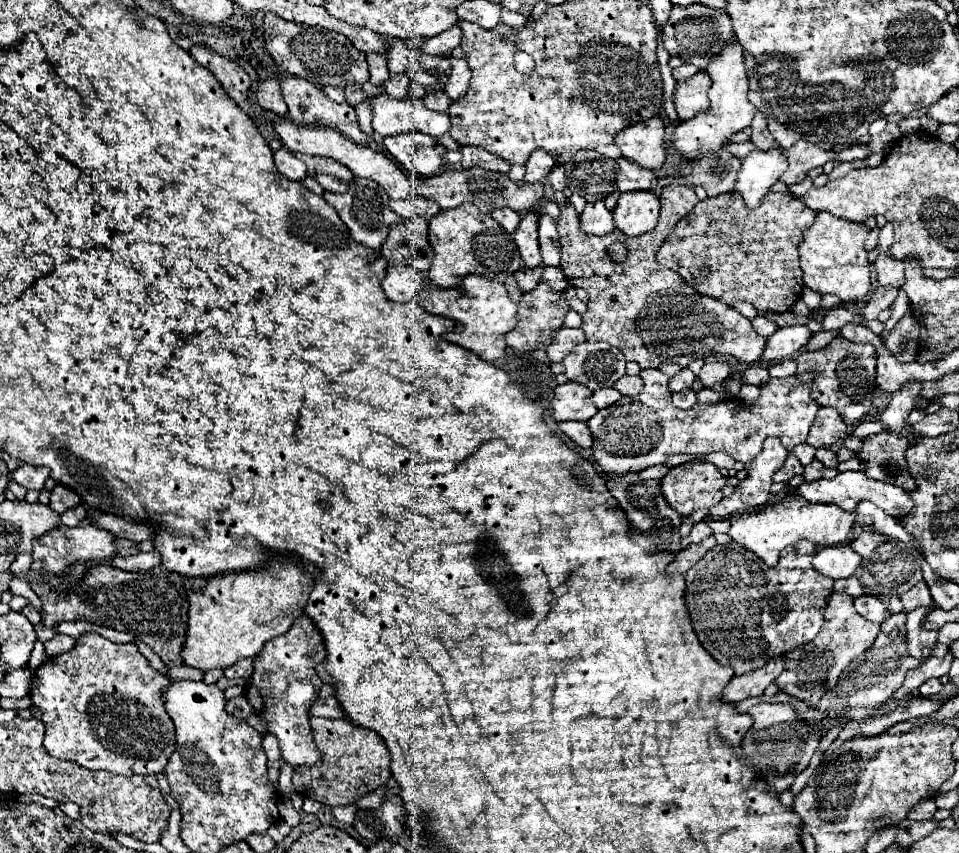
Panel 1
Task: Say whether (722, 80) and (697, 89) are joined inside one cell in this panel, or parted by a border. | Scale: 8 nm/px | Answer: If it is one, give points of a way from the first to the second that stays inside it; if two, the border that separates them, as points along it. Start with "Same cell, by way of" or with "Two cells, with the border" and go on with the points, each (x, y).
Two cells, with the border (680, 121), (690, 120), (693, 116), (706, 112), (710, 108), (711, 96), (709, 96), (708, 91), (712, 82), (709, 74), (704, 71)

